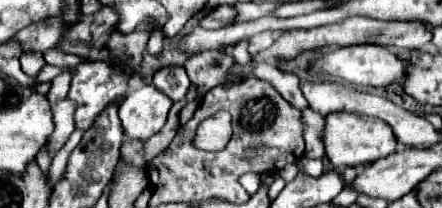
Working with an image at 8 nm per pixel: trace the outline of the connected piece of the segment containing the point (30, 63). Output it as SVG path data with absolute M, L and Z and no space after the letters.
M22 53L20 65L28 77L36 77L40 73L40 69L46 65L46 61L44 61L42 53Z

